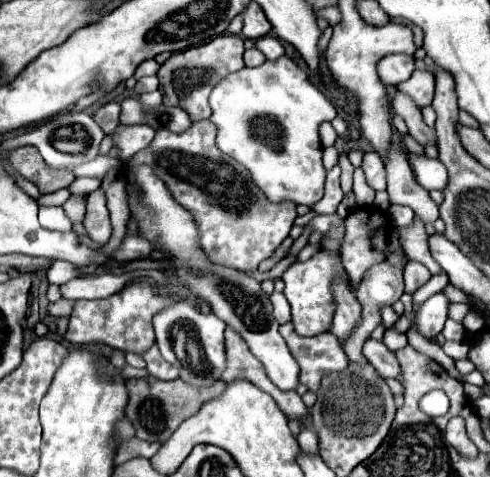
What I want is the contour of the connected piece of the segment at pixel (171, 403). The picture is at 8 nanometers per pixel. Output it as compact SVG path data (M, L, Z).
M154 376L148 378L132 378L126 380L128 386L128 406L126 406L126 416L130 418L134 430L136 430L136 438L146 440L146 442L164 442L172 436L172 432L190 416L194 416L198 412L198 408L202 408L202 404L206 404L208 400L220 396L226 388L224 382L216 382L210 388L196 388L190 386L186 382L172 380L172 382L162 382Z

